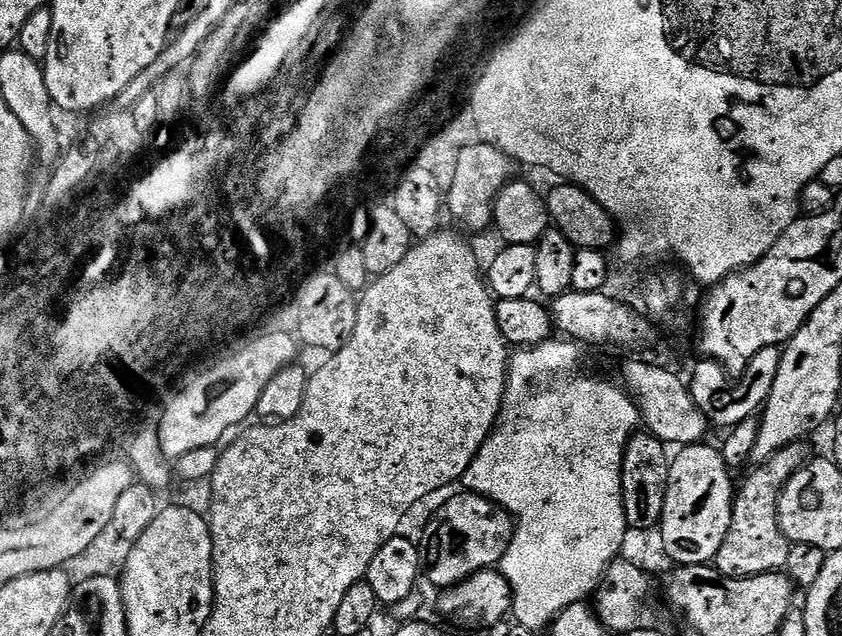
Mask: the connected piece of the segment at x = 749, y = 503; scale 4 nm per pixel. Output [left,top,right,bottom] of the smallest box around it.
[714,443,810,576]

